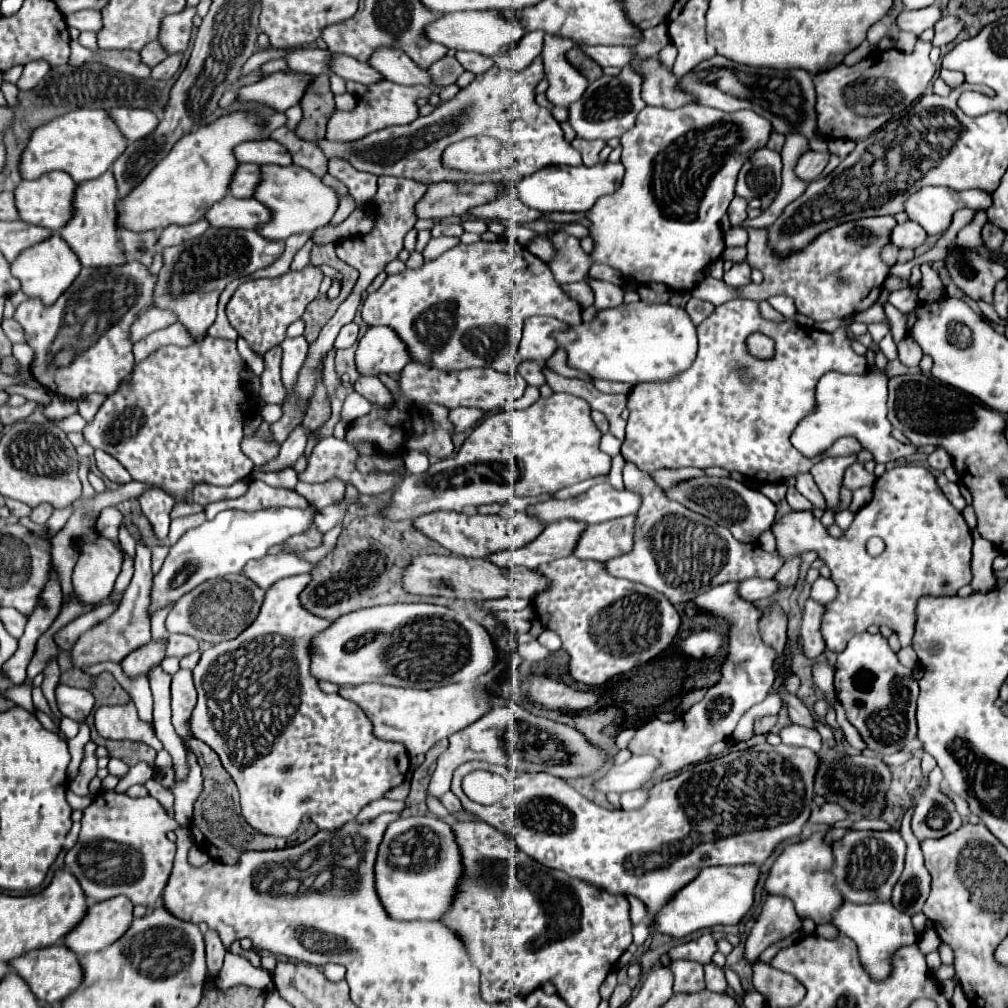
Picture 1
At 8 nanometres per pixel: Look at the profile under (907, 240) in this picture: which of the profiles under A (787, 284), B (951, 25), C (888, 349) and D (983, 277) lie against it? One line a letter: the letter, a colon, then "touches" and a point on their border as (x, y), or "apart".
A: touches (891, 232)
B: apart
C: apart
D: apart

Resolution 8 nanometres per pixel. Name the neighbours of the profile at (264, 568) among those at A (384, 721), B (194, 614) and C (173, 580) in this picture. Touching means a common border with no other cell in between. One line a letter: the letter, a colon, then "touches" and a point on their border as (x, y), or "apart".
A: apart
B: touches (252, 581)
C: touches (253, 559)

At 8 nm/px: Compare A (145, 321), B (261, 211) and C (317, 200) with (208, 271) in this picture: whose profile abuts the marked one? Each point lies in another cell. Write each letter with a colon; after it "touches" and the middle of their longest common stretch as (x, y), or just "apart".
A: touches (169, 311)
B: touches (232, 227)
C: touches (267, 238)

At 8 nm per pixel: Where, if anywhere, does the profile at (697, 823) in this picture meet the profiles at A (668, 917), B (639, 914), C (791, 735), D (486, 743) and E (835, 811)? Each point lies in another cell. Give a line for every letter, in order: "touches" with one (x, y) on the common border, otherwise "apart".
A: touches (696, 876)
B: touches (641, 901)
C: touches (801, 746)
D: touches (502, 765)
E: touches (810, 813)

